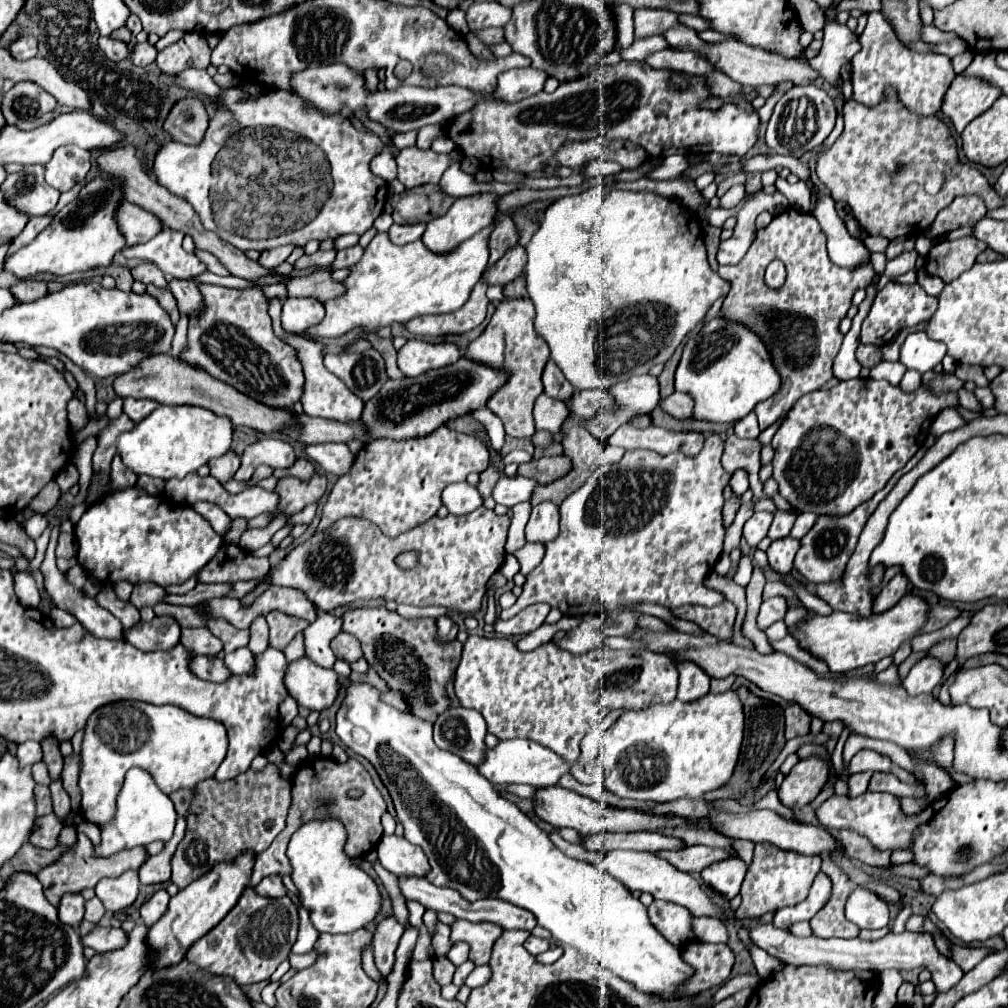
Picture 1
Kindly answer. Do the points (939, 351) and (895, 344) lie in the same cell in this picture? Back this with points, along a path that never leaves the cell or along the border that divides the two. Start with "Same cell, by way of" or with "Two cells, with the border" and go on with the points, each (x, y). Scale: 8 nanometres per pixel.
Two cells, with the border (899, 361), (901, 346), (903, 345), (903, 342), (906, 340), (907, 336), (913, 332), (925, 331)

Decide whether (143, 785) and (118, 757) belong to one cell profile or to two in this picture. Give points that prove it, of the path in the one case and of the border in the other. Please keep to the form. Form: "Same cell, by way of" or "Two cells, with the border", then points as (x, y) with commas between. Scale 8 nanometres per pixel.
Two cells, with the border (120, 789), (120, 785), (123, 785), (127, 772), (131, 768), (137, 767), (147, 771), (156, 781), (156, 787), (162, 792)

